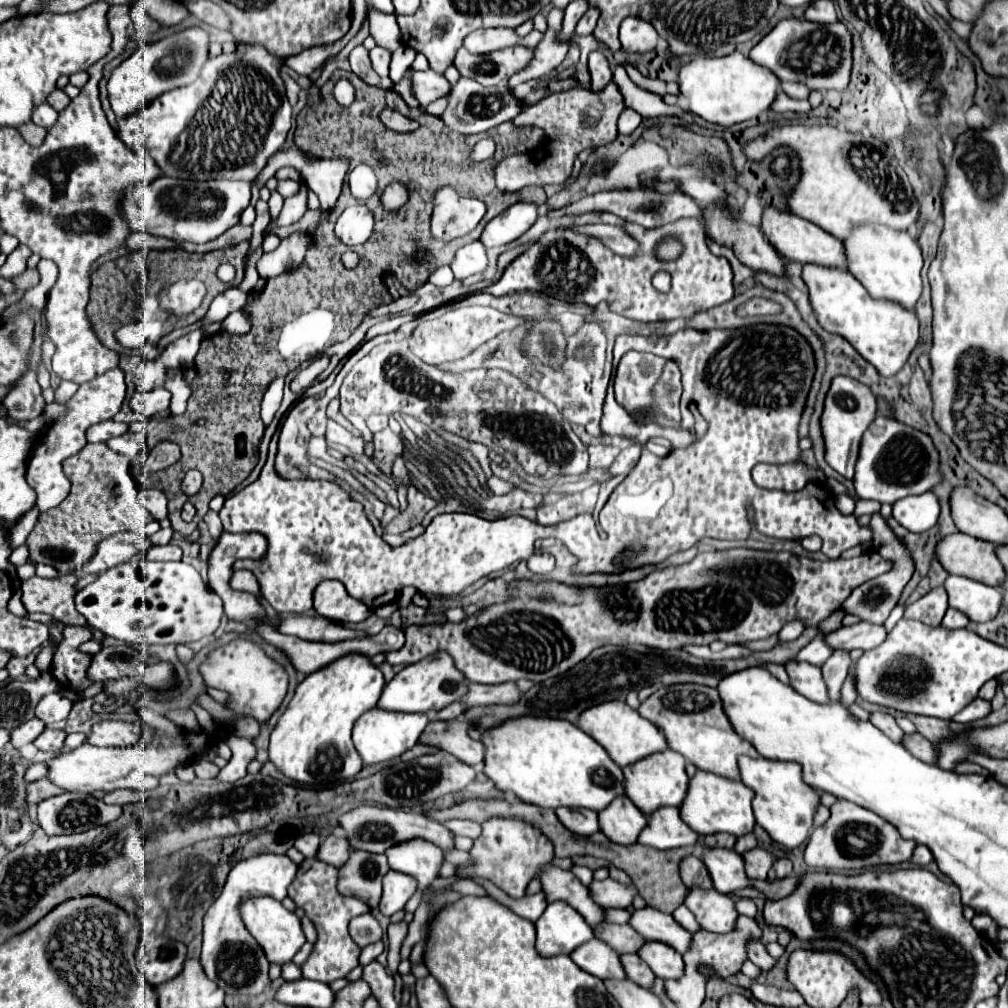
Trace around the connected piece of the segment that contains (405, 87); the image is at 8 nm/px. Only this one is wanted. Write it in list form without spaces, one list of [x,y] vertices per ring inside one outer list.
[[[410,72],[405,73],[401,81],[396,83],[393,90],[399,93],[402,97],[405,97],[405,101],[411,105],[411,107],[419,107],[419,103],[411,97],[411,74]]]

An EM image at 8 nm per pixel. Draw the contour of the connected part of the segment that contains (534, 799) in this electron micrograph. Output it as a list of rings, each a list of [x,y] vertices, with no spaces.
[[[519,717],[519,721],[507,721],[499,729],[483,733],[487,745],[485,775],[495,781],[501,791],[513,791],[519,799],[539,805],[543,809],[559,807],[585,807],[591,811],[605,809],[615,797],[625,795],[625,779],[621,767],[609,757],[609,753],[577,725],[567,721],[547,721],[543,717]]]

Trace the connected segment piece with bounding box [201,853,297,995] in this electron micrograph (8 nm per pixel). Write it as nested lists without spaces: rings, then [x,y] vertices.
[[[255,855],[239,861],[223,887],[221,897],[211,905],[203,919],[201,965],[205,975],[215,981],[227,995],[259,995],[269,985],[269,961],[241,919],[241,905],[253,897],[269,895],[277,901],[287,897],[287,889],[297,875],[297,863],[287,855]]]

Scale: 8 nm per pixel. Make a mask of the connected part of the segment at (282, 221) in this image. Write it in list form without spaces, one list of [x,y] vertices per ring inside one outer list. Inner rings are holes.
[[[307,185],[301,187],[299,195],[291,197],[291,199],[285,199],[285,205],[283,205],[279,217],[275,221],[271,221],[267,225],[267,229],[271,229],[271,227],[285,227],[285,225],[291,225],[291,223],[299,221],[303,217],[303,213],[307,211],[307,203],[305,203],[307,193],[305,191],[307,191]]]

